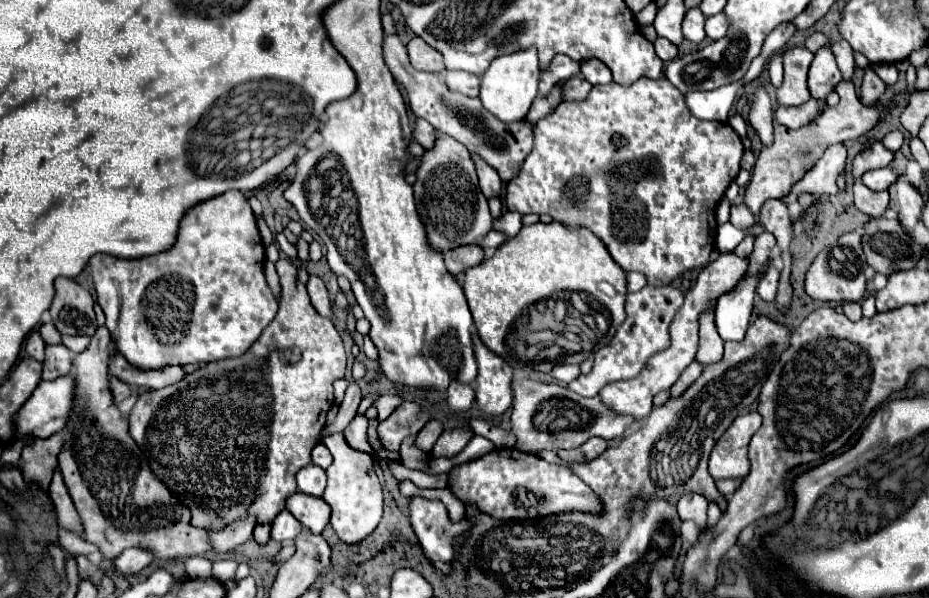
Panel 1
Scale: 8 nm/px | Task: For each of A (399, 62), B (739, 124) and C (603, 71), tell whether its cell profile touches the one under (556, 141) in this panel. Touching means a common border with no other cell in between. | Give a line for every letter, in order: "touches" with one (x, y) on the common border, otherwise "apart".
A: touches (525, 158)
B: touches (734, 130)
C: touches (603, 83)

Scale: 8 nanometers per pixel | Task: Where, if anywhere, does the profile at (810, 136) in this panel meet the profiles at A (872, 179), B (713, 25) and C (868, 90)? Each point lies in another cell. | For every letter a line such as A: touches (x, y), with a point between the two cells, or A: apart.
A: apart
B: apart
C: touches (865, 104)

